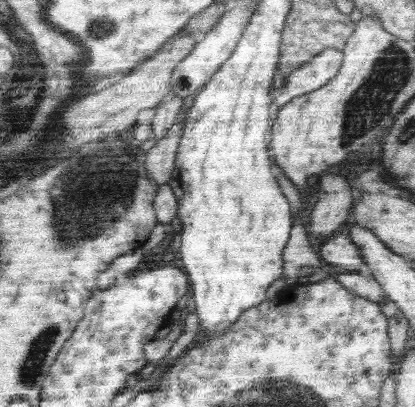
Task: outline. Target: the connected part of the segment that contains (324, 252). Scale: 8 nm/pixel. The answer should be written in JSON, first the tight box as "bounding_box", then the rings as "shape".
{"bounding_box":[318,231,364,271],"shape":[[[344,231],[324,240],[320,247],[318,255],[323,263],[343,266],[349,271],[363,271],[364,259],[360,248]]]}

